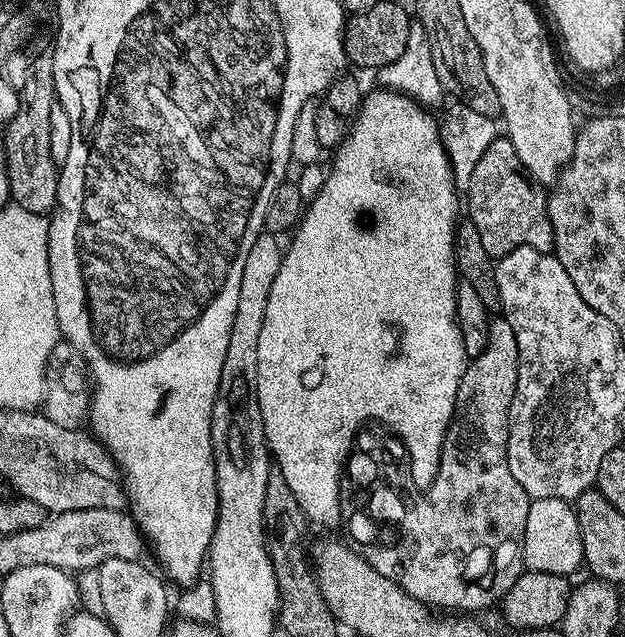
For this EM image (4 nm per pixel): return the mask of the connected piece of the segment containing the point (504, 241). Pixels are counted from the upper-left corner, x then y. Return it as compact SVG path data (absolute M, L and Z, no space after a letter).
M498 136L484 152L471 173L467 194L468 221L479 228L479 240L483 240L483 248L487 248L495 260L520 246L535 248L544 254L553 250L553 229L546 191L529 177L519 156L515 156L515 144L511 144L508 136Z

